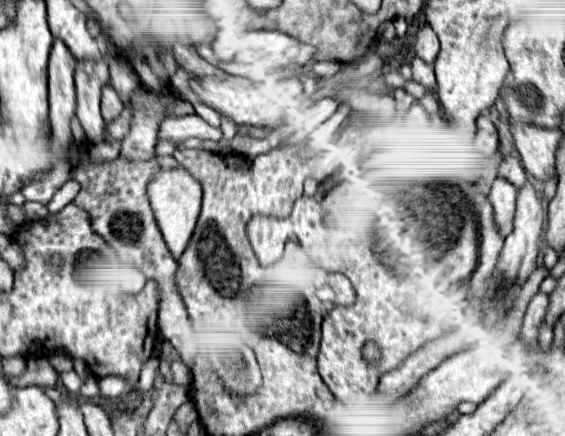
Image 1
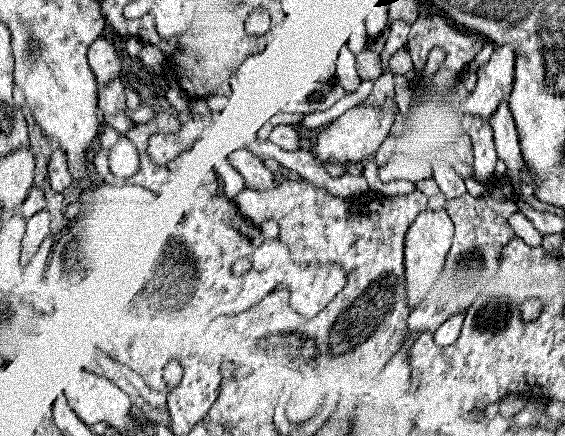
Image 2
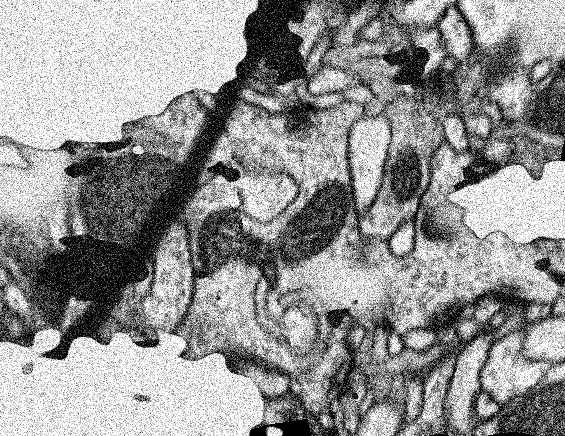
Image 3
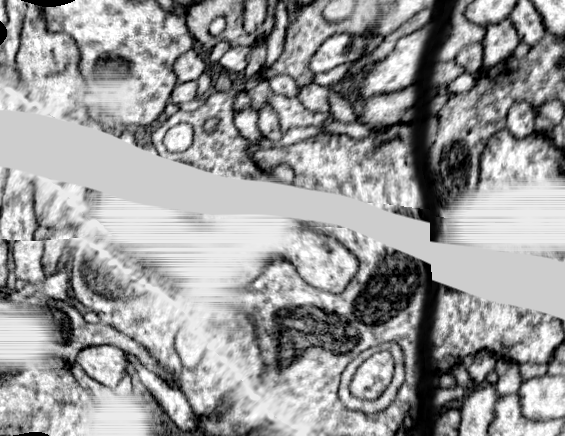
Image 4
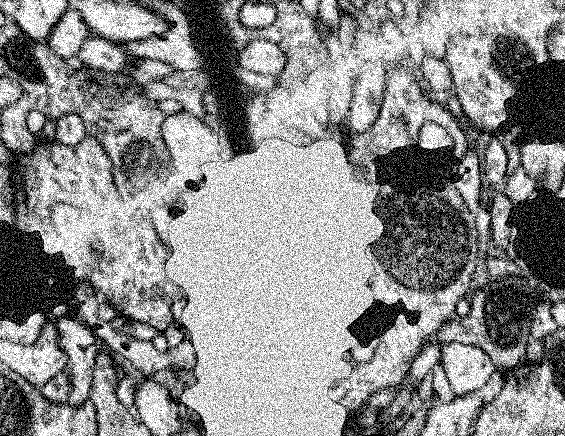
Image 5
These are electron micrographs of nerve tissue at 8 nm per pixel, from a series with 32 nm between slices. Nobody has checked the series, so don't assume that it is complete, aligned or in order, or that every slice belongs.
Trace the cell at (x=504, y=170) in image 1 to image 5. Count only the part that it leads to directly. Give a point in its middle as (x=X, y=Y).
(x=521, y=188)

